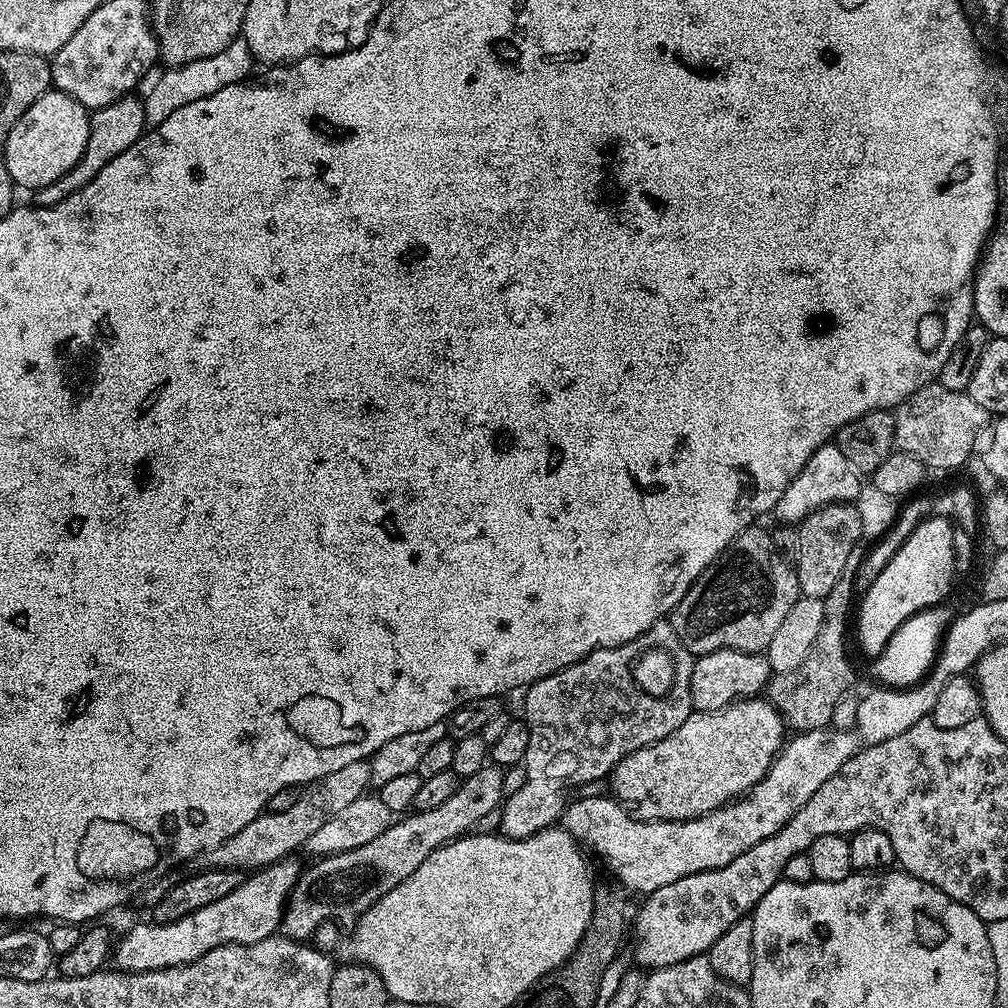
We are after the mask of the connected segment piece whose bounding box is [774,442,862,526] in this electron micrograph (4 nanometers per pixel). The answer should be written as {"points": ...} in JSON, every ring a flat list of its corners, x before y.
{"points":[[835,442,823,444,814,454,810,454,810,462,802,466,802,470,786,490,782,490,782,498,778,498,774,509,774,516,780,519,784,526,796,526,805,520,814,510,827,504,846,504,854,502,862,485,861,473,857,472,850,462,846,462,846,454]]}

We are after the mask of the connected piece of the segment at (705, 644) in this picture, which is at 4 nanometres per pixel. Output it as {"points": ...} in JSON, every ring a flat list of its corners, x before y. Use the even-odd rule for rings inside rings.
{"points":[[760,527,743,528,732,545,694,581,690,590,686,590,686,594,672,609,672,629,693,657,705,656,714,650,763,653,770,646,770,638,774,638,782,618,790,614,790,606,794,606,794,602,800,599,795,567,774,546,772,532]]}

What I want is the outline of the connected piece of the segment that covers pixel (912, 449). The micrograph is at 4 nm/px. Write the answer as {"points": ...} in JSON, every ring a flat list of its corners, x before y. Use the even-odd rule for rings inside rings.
{"points":[[939,382,922,386,894,409,894,438,896,448,920,459,928,470,960,468,972,456,972,436,987,429,990,413,982,410,967,392,946,390]]}

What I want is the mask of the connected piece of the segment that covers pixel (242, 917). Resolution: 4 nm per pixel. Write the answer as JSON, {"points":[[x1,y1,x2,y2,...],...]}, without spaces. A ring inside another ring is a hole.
{"points":[[296,858,280,860,276,864,268,864,266,867,253,871,241,879,240,885,226,898,218,898,218,902,210,902,210,906,202,906,202,910,194,910,194,914,186,914,186,918,178,918,174,922,165,924,136,924,120,940,120,945,114,948,114,964,121,972,149,972,150,970,162,970,173,968,179,964,189,964,202,954,214,950,220,944,253,944,262,942,262,938,277,935,284,918,284,904,288,901,292,887,296,885,296,879,300,877,302,864]]}

